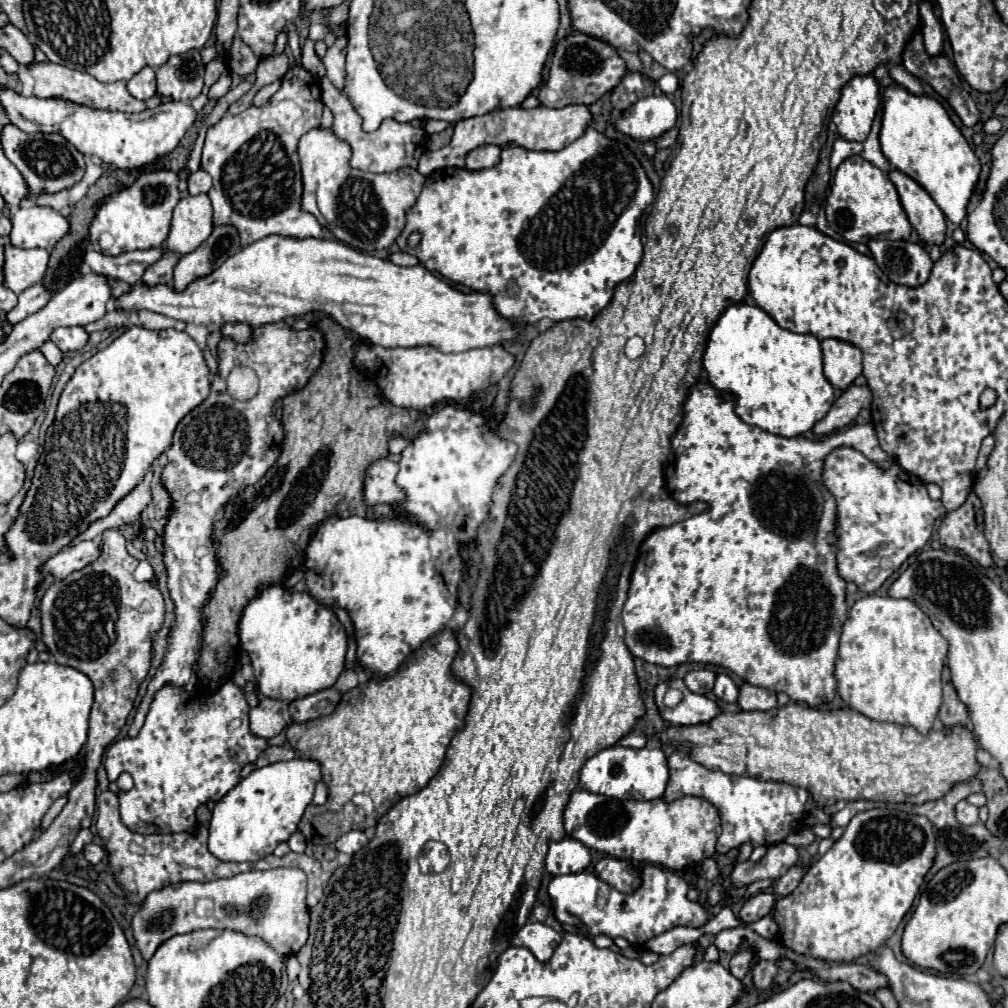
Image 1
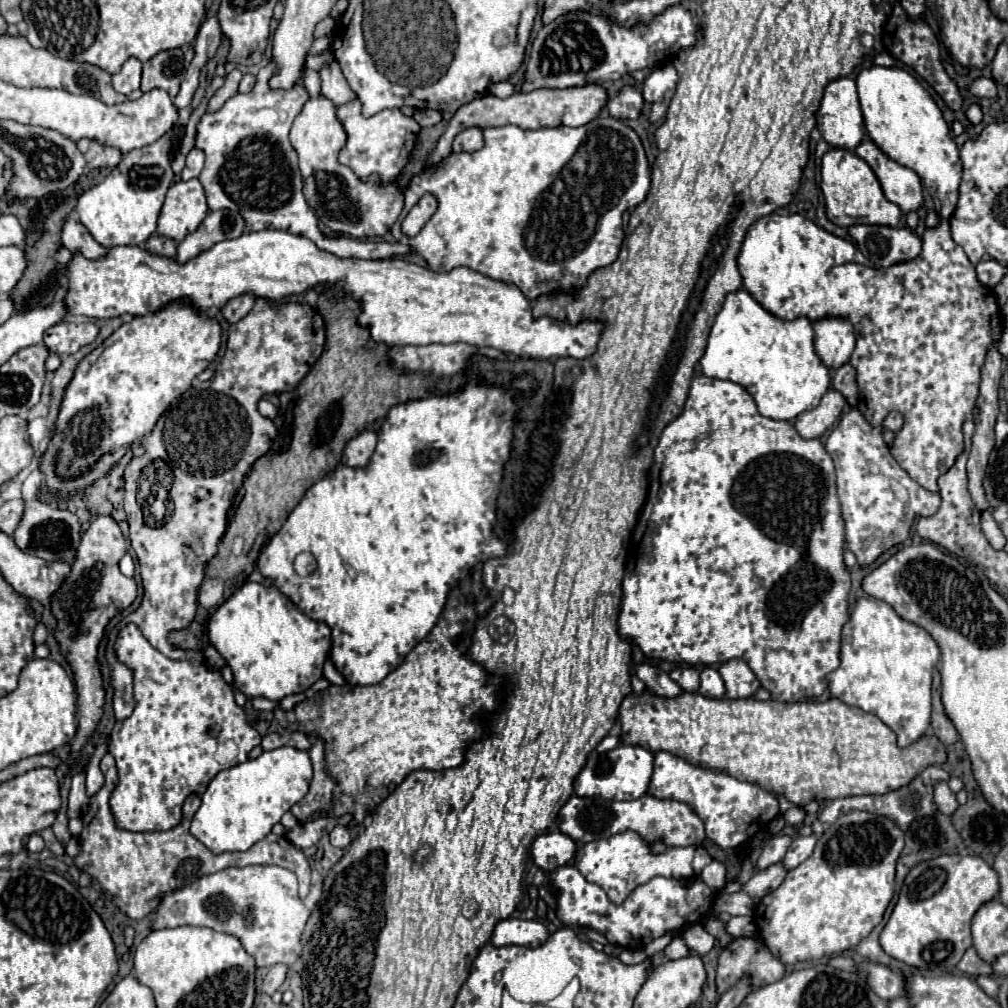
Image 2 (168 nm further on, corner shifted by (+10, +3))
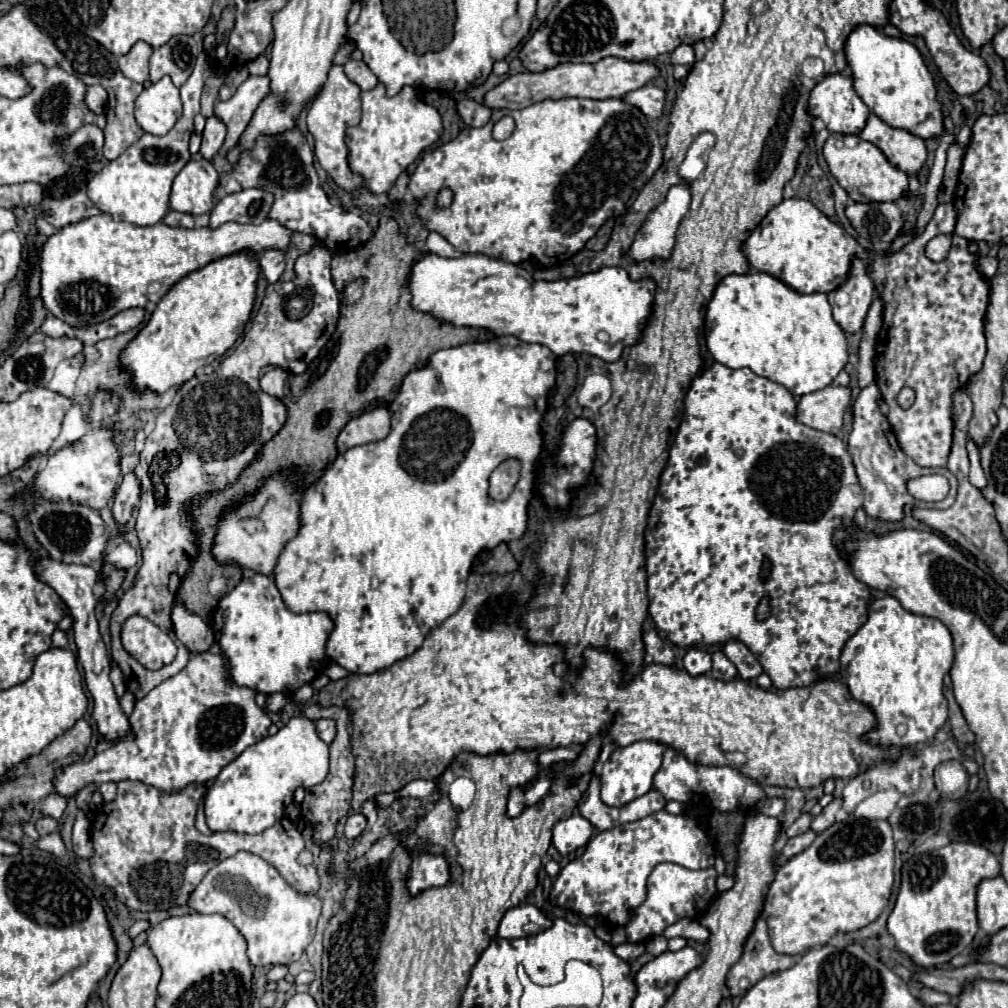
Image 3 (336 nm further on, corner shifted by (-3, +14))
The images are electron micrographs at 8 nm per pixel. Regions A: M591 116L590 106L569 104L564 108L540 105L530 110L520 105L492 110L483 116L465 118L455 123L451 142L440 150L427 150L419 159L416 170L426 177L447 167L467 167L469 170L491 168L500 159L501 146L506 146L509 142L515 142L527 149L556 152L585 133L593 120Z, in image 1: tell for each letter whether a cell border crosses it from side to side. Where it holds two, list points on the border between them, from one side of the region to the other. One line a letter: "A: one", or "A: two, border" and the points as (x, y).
A: two, border (500, 147), (494, 143), (481, 144), (474, 147), (464, 158), (465, 166)

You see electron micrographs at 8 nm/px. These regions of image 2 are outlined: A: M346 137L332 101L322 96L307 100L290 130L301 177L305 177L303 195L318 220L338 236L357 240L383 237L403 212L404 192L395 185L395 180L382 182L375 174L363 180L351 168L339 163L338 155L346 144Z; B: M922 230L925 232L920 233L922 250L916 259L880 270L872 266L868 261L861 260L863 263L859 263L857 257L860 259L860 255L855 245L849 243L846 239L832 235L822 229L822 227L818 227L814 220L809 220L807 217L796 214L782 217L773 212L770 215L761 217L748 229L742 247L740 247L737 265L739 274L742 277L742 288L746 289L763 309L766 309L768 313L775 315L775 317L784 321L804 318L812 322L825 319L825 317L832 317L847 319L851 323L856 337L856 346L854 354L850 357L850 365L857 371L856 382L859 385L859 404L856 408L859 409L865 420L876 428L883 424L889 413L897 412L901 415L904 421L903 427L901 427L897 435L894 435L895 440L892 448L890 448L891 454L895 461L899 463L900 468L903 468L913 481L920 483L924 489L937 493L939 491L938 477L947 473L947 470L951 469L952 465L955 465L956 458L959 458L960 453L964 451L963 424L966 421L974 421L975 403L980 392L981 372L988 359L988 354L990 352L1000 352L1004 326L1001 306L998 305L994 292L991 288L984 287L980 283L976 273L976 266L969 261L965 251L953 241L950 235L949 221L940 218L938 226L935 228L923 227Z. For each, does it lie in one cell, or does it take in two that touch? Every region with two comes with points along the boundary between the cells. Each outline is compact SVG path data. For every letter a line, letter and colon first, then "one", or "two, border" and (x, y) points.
A: one
B: one

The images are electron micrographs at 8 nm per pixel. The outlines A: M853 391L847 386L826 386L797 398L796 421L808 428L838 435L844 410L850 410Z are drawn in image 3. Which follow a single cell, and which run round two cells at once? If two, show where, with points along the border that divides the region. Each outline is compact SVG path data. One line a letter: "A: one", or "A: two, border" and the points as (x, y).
A: one

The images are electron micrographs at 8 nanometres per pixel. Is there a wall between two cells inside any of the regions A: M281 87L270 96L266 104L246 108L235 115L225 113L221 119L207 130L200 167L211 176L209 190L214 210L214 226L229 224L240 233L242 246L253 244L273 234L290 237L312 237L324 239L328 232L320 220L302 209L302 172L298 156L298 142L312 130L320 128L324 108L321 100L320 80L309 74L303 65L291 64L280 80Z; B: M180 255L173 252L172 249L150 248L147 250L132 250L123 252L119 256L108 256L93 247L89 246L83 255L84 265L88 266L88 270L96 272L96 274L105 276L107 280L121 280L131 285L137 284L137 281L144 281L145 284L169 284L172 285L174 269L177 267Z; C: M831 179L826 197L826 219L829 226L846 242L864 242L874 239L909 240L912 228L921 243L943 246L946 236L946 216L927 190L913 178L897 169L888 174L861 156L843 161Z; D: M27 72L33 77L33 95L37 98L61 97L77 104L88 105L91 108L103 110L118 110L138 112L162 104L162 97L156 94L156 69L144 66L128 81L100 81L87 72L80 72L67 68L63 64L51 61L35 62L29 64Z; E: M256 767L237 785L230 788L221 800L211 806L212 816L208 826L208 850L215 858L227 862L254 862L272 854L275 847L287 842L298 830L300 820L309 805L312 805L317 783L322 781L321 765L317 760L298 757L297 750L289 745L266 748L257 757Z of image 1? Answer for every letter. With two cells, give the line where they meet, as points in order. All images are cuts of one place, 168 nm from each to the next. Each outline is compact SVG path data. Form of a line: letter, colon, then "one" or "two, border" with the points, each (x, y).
A: one
B: two, border (162, 248), (161, 255), (143, 272), (140, 280)
C: two, border (888, 174), (888, 179), (894, 185), (898, 195), (900, 206), (912, 227)
D: two, border (126, 81), (126, 89), (138, 99), (147, 99), (155, 92)
E: two, border (297, 757), (275, 761), (255, 768)

